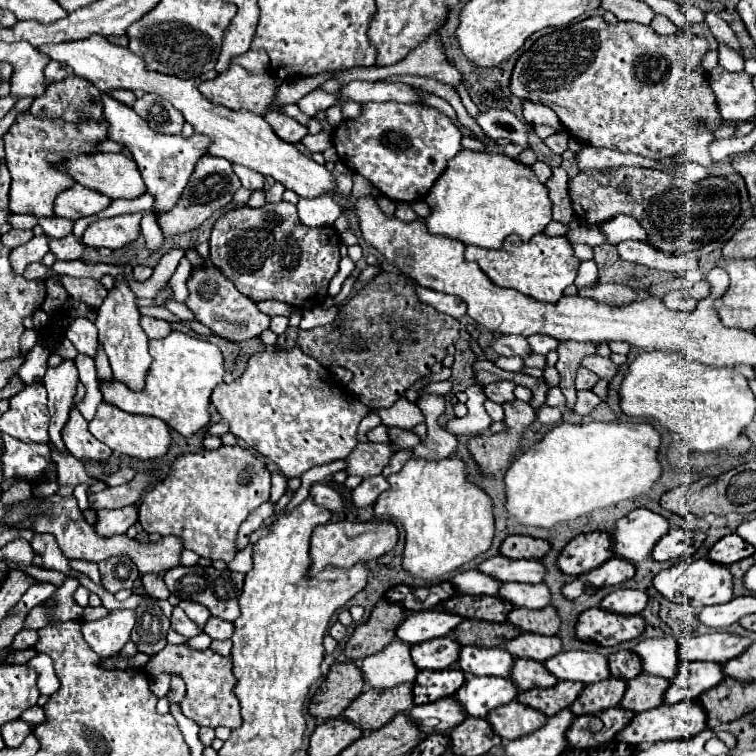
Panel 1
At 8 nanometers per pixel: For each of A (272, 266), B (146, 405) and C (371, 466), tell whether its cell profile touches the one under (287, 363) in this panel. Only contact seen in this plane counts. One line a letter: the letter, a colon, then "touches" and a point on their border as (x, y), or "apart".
A: apart
B: touches (214, 389)
C: touches (350, 451)

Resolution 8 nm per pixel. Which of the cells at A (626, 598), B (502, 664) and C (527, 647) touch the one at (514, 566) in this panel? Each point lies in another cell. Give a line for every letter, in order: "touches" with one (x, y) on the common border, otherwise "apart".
A: apart
B: apart
C: apart

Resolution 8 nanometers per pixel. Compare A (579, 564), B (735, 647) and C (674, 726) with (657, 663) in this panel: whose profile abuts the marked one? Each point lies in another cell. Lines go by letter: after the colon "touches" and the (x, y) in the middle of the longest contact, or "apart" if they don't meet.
A: apart
B: touches (678, 651)
C: apart

